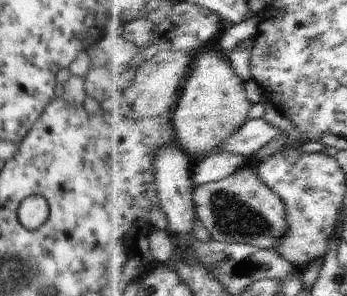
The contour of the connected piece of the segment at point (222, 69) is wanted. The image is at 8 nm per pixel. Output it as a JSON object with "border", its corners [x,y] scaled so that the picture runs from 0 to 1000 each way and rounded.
{"border":[[[631,166],[579,169],[565,182],[562,220],[556,220],[548,257],[536,270],[522,334],[504,361],[501,416],[513,490],[530,500],[562,544],[576,544],[608,520],[637,520],[643,490],[677,449],[689,449],[706,429],[706,416],[723,409],[723,402],[718,405],[718,382],[723,382],[729,355],[723,355],[723,341],[712,328],[706,267],[677,240],[663,193],[654,196],[651,186],[660,189],[657,179],[643,186]]]}

